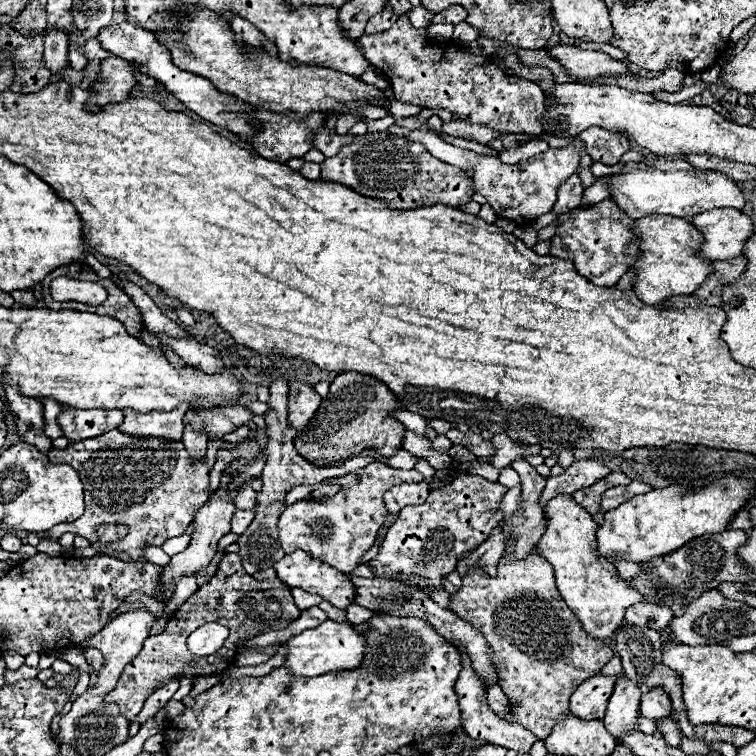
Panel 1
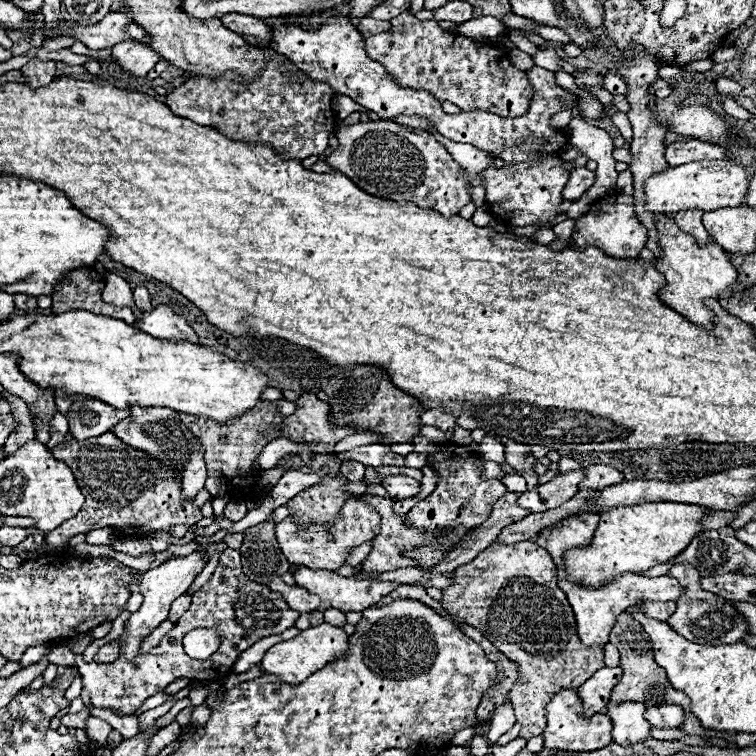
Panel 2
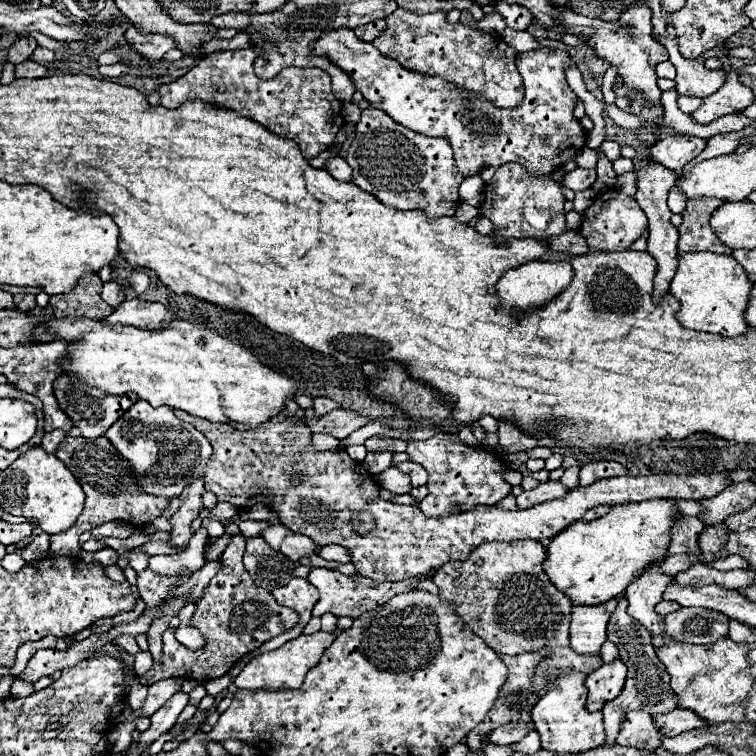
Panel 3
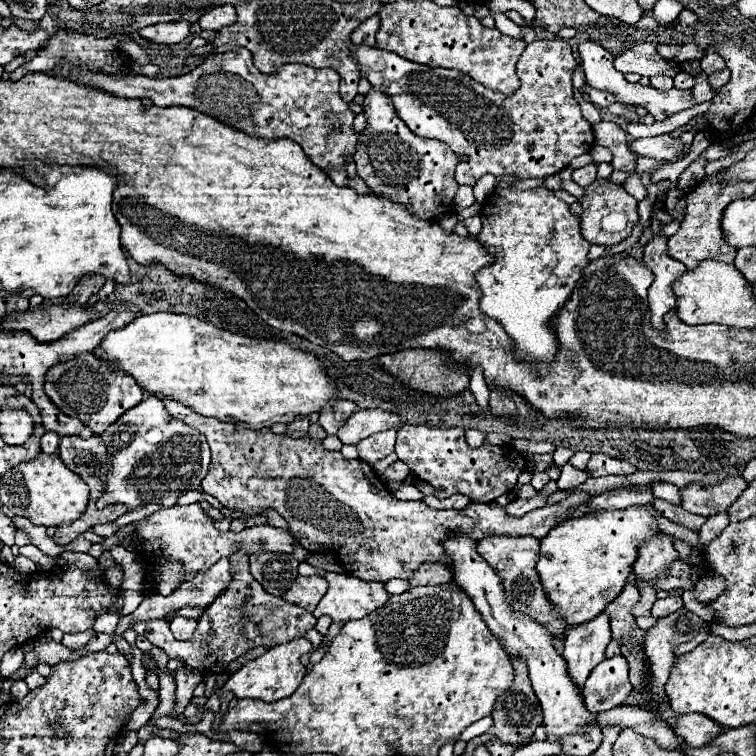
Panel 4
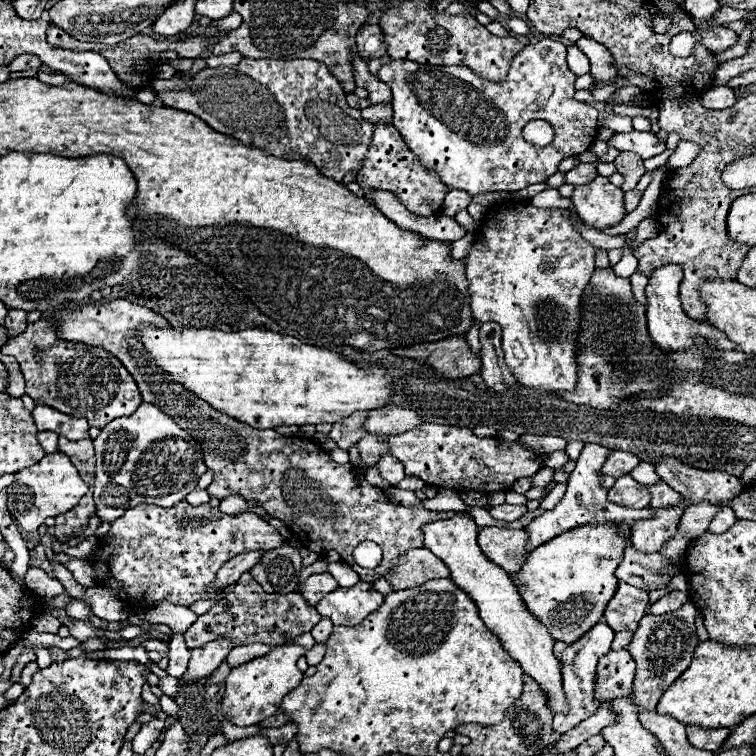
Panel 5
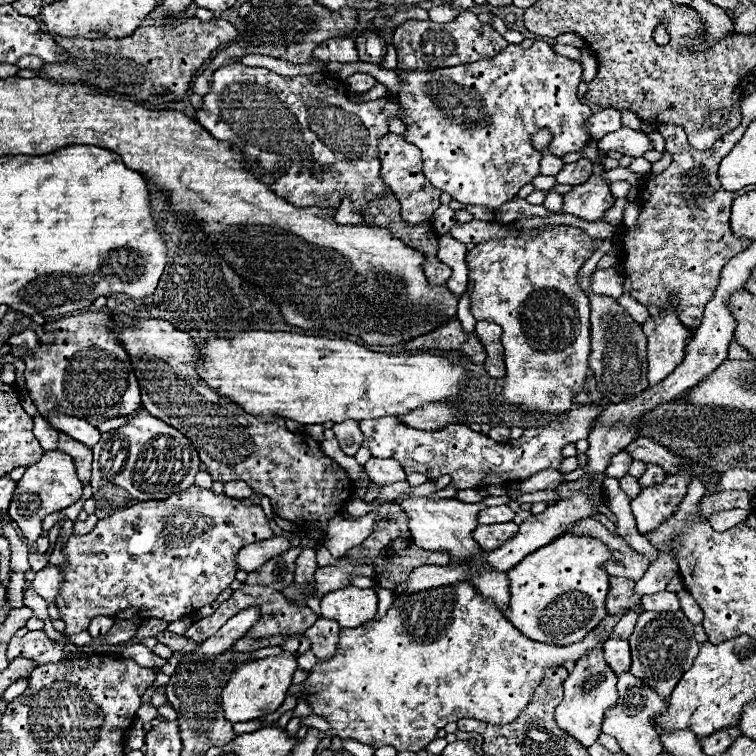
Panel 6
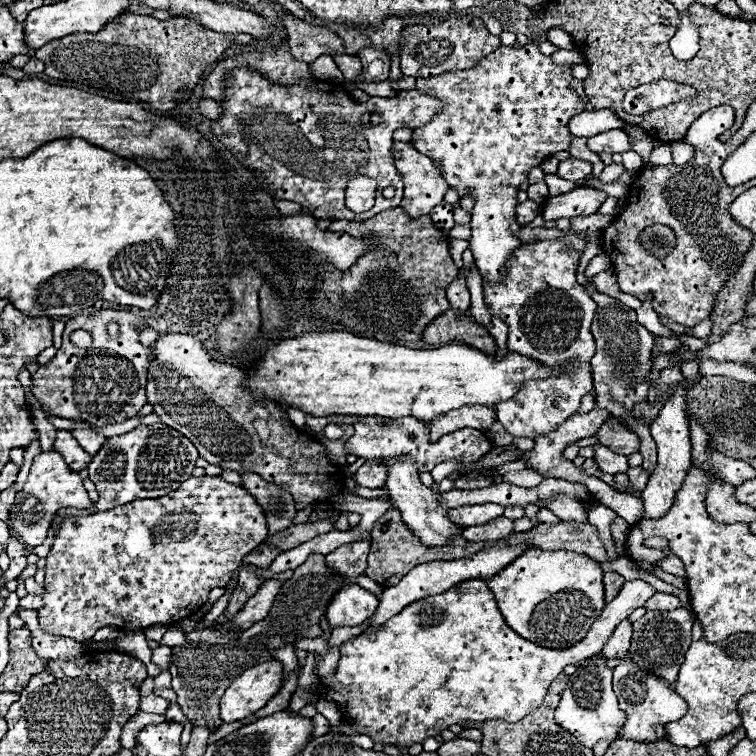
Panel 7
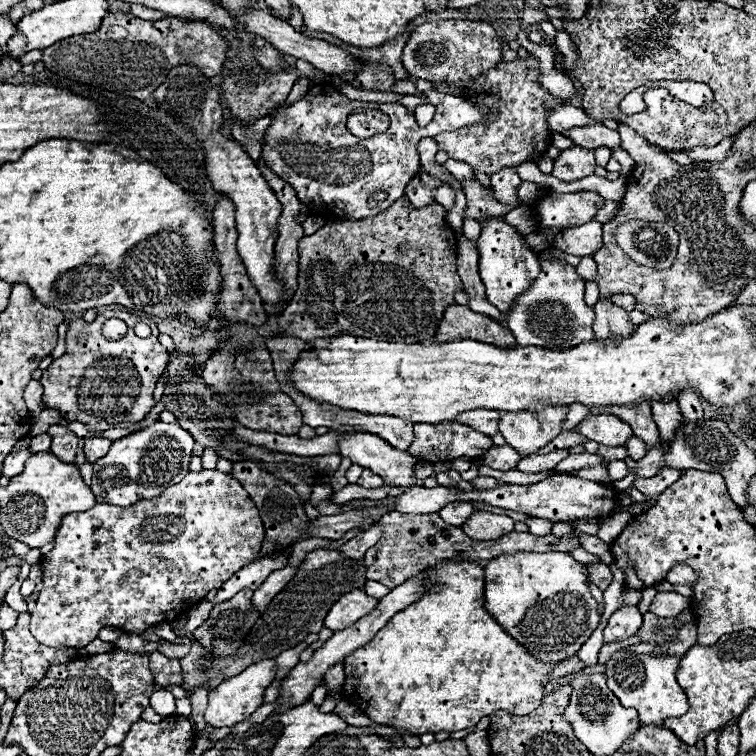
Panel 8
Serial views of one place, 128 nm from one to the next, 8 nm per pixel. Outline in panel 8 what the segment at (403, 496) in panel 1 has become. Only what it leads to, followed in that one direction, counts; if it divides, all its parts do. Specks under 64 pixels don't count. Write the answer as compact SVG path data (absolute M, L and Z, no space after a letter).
M364 468L362 476L358 478L358 484L360 484L362 488L380 488L380 486L384 484L384 480L382 480L378 474L372 474L372 470L366 470L366 468Z

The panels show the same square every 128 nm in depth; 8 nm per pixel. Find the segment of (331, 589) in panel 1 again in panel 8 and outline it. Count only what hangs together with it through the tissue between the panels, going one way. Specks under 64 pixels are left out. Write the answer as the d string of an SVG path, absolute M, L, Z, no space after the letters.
M352 590L348 594L344 594L340 598L340 602L336 602L328 616L324 618L324 626L330 630L344 630L348 626L352 626L352 622L360 620L364 614L370 614L374 608L378 606L378 598L366 596L364 590Z

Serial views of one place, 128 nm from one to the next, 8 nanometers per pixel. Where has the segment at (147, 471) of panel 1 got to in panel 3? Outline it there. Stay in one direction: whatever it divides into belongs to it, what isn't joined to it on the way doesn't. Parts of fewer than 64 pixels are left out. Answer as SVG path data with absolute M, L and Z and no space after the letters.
M66 436L64 442L60 442L60 446L56 450L56 458L60 458L82 484L82 488L86 492L86 504L84 504L84 510L78 516L76 524L72 524L68 530L64 530L56 536L50 536L52 554L76 556L80 552L78 536L82 532L88 532L100 524L114 522L114 520L124 520L124 522L130 522L136 526L144 526L144 524L150 524L152 520L156 520L158 516L162 516L164 510L170 506L168 498L146 494L140 488L120 488L120 486L136 486L138 478L136 478L136 474L132 474L134 470L120 456L120 452L108 442L106 436L100 436L94 440L82 438L82 436L78 436L78 438Z

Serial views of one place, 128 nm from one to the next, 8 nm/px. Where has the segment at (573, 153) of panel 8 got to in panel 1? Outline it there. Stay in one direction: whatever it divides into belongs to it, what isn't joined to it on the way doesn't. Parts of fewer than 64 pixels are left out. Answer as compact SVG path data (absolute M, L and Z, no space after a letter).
M574 174L572 178L568 178L560 188L558 188L558 200L552 208L554 214L566 214L568 210L574 210L580 206L582 200L582 180L578 174Z

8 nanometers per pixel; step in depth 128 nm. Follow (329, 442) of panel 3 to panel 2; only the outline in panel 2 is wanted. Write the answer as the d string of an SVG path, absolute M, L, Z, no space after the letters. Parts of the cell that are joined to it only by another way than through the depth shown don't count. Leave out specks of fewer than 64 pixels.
M276 438L272 442L268 442L262 450L260 450L260 458L254 460L254 468L256 470L270 470L274 468L274 464L286 454L286 452L298 452L302 456L302 460L310 462L310 444L296 444L292 440L286 438Z

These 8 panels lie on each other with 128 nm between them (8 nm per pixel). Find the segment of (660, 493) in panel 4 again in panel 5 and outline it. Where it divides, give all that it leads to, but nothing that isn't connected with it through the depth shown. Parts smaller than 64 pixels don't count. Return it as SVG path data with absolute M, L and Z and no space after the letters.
M640 462L640 466L638 466L638 470L634 470L632 474L630 474L636 482L640 482L640 484L656 484L656 480L660 480L658 478L658 474L654 472L654 466L652 464L644 464L644 462Z

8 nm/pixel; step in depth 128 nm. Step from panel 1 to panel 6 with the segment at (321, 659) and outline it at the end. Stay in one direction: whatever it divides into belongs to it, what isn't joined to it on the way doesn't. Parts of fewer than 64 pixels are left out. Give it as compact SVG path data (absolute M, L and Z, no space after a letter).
M282 652L280 656L268 656L262 660L240 664L232 672L228 684L222 690L224 718L236 724L236 722L248 722L248 720L256 720L256 718L276 712L286 698L286 692L292 684L292 676L296 668L298 664L292 652Z

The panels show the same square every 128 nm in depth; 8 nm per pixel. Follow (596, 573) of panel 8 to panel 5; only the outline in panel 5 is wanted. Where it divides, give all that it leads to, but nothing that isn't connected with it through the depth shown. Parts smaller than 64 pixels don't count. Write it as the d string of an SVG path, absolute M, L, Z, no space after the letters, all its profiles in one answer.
M620 582L618 592L614 594L614 598L610 600L604 612L604 618L608 626L612 626L612 630L616 632L620 630L634 632L638 628L640 618L644 616L646 604L648 604L648 592Z

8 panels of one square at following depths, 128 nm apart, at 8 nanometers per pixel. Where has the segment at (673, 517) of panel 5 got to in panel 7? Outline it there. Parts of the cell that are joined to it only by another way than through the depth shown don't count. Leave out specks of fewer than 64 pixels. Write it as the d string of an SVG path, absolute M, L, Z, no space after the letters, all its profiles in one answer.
M674 388L674 392L670 394L668 402L660 408L658 416L652 420L650 424L650 432L652 438L658 446L658 468L656 472L650 476L646 488L642 490L640 498L644 504L644 514L640 516L640 520L650 520L650 518L662 518L670 506L674 504L674 496L678 492L678 488L682 486L682 482L686 480L688 470L692 468L690 462L690 452L692 452L692 444L690 444L690 432L688 432L688 420L684 416L684 396L682 396L684 388Z

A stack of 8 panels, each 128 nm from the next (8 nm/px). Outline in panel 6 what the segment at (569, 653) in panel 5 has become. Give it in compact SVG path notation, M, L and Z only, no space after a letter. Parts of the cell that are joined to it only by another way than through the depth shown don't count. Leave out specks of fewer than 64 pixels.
M600 642L594 650L590 650L586 656L576 660L574 670L568 674L568 678L564 682L564 698L556 706L556 712L554 712L554 720L556 720L558 728L572 734L582 746L590 746L592 742L598 740L598 736L602 732L600 726L604 720L604 712L608 708L612 708L612 704L616 704L616 698L618 698L616 674L604 662L602 646L604 644Z

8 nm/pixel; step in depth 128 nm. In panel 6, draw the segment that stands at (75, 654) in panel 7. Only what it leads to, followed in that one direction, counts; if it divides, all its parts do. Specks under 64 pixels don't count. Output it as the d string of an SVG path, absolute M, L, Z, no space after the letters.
M34 630L22 638L14 636L8 644L6 656L8 662L12 662L18 656L24 656L24 658L32 658L36 664L42 666L42 664L60 662L64 658L64 652L62 652L62 644L48 640L44 630Z

